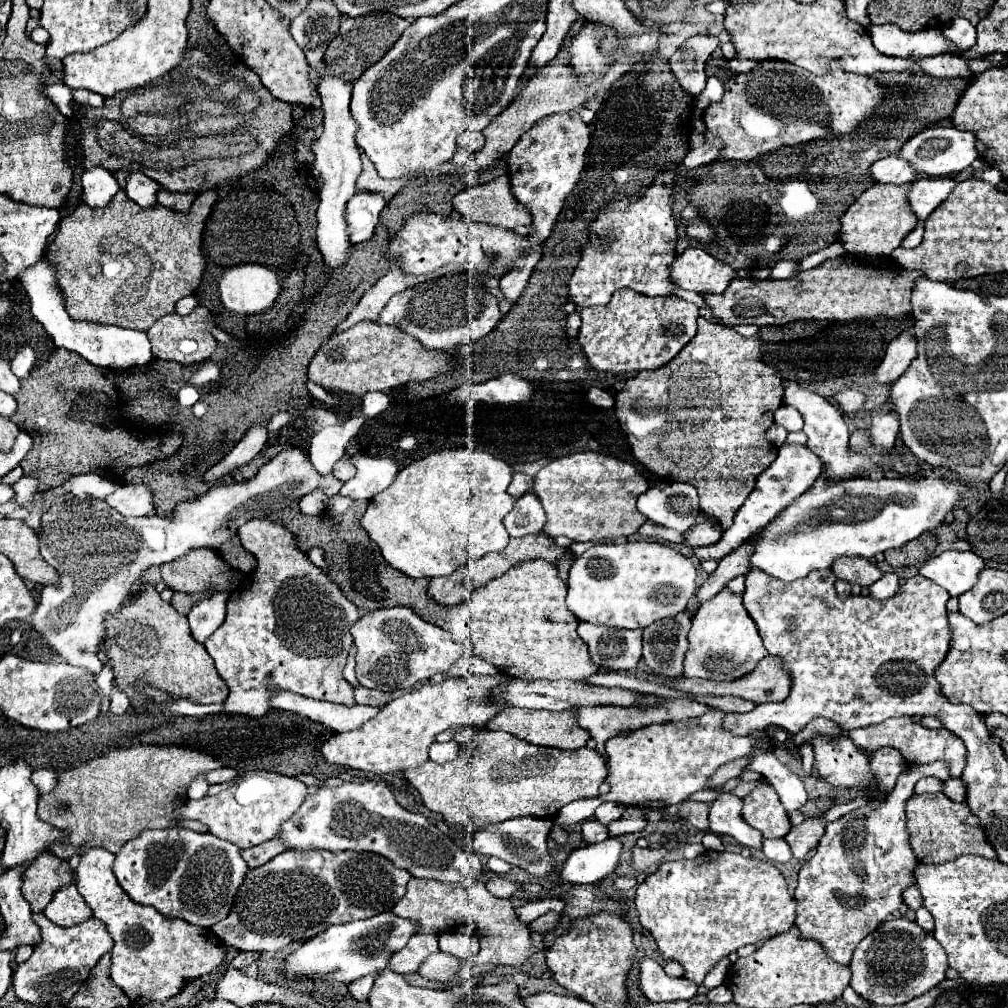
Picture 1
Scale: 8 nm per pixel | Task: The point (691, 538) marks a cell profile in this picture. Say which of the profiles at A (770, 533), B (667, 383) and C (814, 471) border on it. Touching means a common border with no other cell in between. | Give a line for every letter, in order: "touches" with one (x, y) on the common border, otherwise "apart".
A: apart
B: touches (718, 526)
C: touches (712, 543)

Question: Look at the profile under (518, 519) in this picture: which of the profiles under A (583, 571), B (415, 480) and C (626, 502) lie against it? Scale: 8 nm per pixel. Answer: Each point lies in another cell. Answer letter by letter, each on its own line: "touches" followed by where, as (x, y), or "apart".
A: apart
B: touches (505, 516)
C: touches (543, 508)

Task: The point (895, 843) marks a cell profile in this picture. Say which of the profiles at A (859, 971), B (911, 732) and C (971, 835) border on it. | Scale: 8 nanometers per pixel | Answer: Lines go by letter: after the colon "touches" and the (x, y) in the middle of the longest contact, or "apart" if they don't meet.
A: touches (864, 937)
B: touches (932, 763)
C: touches (909, 830)

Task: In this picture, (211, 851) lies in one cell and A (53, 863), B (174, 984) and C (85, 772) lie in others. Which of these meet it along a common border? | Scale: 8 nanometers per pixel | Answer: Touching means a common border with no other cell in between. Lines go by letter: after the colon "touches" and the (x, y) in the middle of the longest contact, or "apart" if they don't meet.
A: apart
B: touches (150, 905)
C: touches (142, 831)

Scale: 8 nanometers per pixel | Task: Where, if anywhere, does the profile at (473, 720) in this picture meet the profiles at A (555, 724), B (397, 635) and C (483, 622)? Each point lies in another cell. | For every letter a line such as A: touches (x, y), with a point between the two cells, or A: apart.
A: touches (495, 716)
B: touches (412, 687)
C: touches (507, 673)

